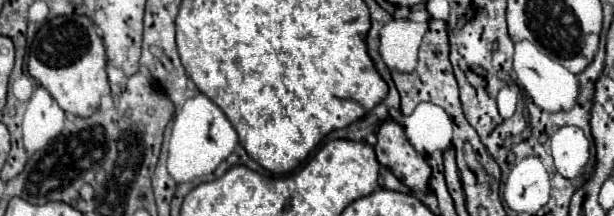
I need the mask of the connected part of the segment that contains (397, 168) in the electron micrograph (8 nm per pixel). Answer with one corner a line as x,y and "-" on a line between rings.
384,120
378,130
376,142
376,158
382,166
390,168
398,180
402,180
410,190
426,192
430,166
424,156
420,156
408,138
404,136
404,128
400,128
394,120

